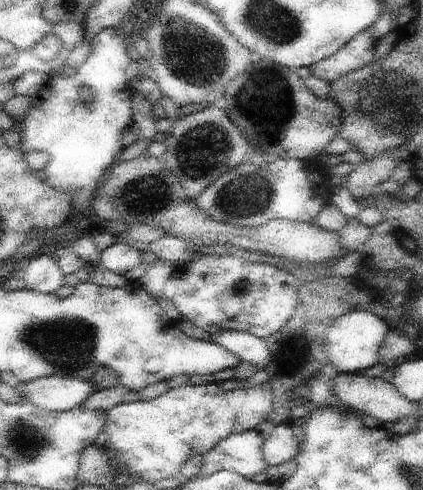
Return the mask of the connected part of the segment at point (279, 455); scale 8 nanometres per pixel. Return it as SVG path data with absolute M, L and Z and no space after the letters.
M292 422L280 424L273 428L270 437L262 446L262 454L268 465L279 465L295 460L301 442L296 440L292 430Z

